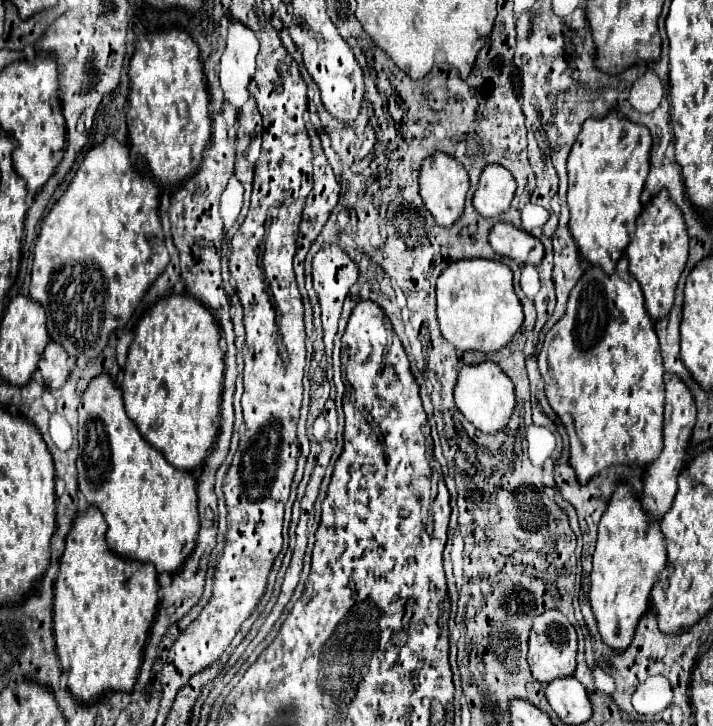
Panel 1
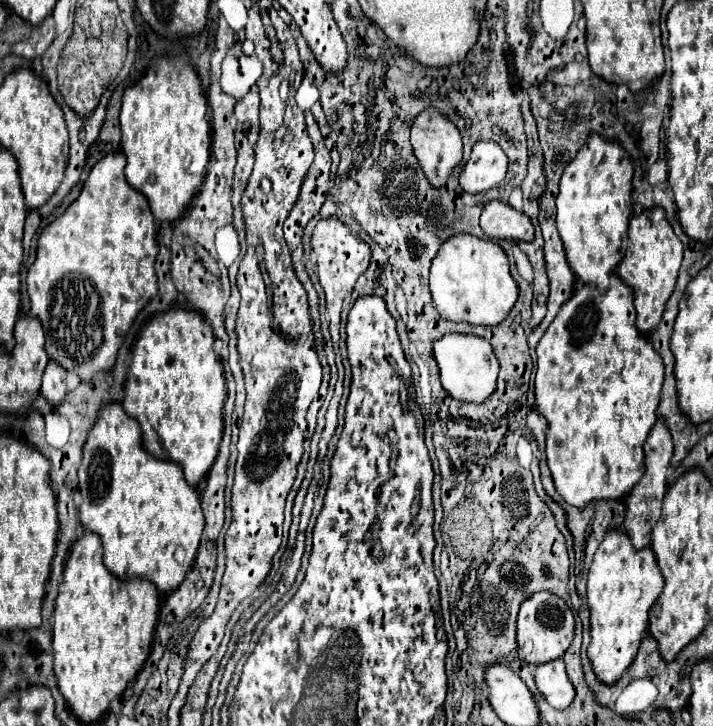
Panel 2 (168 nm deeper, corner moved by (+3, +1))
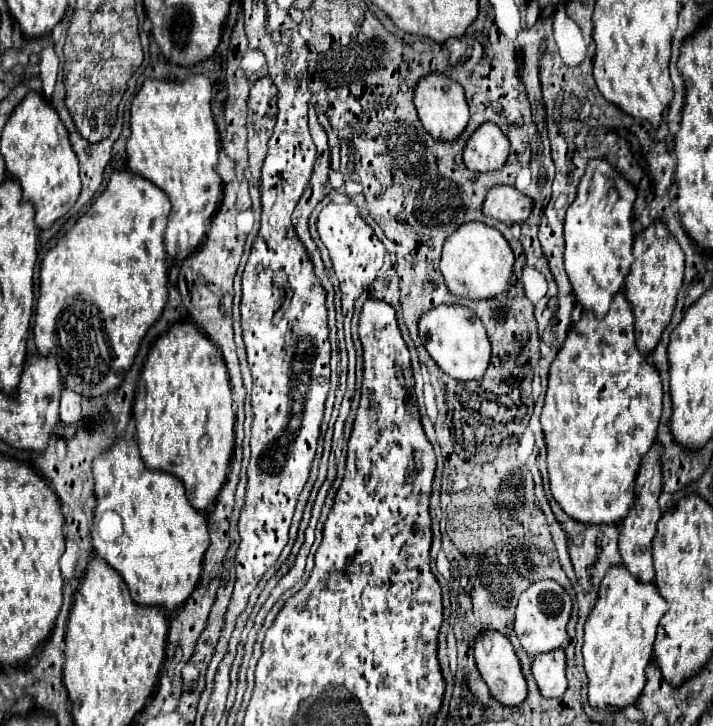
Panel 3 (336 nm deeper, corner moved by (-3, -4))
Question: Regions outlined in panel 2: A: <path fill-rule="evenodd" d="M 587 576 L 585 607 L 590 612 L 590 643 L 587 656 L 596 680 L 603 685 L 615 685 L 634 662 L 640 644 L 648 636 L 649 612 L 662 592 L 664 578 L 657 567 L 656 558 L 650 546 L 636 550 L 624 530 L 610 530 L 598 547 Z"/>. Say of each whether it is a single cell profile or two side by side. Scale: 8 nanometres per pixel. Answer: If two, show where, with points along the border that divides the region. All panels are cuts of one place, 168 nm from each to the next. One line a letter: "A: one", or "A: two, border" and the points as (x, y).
A: one

